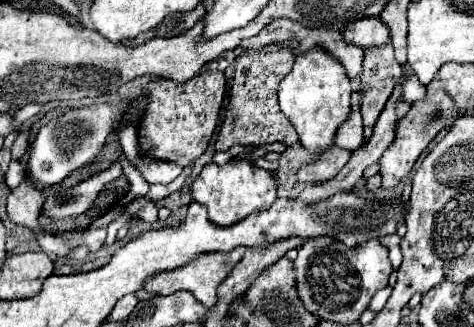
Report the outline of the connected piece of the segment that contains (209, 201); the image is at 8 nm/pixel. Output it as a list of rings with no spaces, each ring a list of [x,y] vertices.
[[[248,160],[226,162],[224,166],[206,164],[200,176],[192,182],[192,198],[194,202],[206,206],[210,222],[218,226],[232,226],[254,210],[269,208],[277,198],[277,187],[268,170],[262,170]]]

